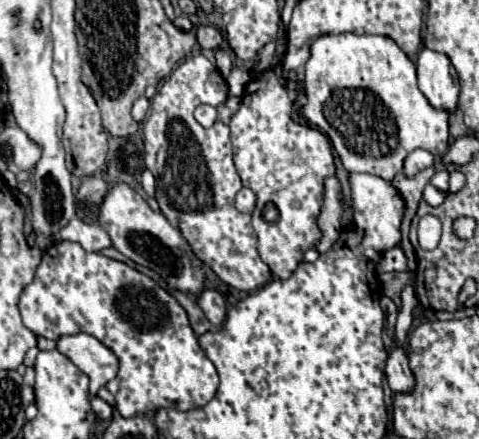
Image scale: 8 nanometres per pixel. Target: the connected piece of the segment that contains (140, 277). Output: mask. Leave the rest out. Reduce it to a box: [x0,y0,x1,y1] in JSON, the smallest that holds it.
[20,241,218,419]

